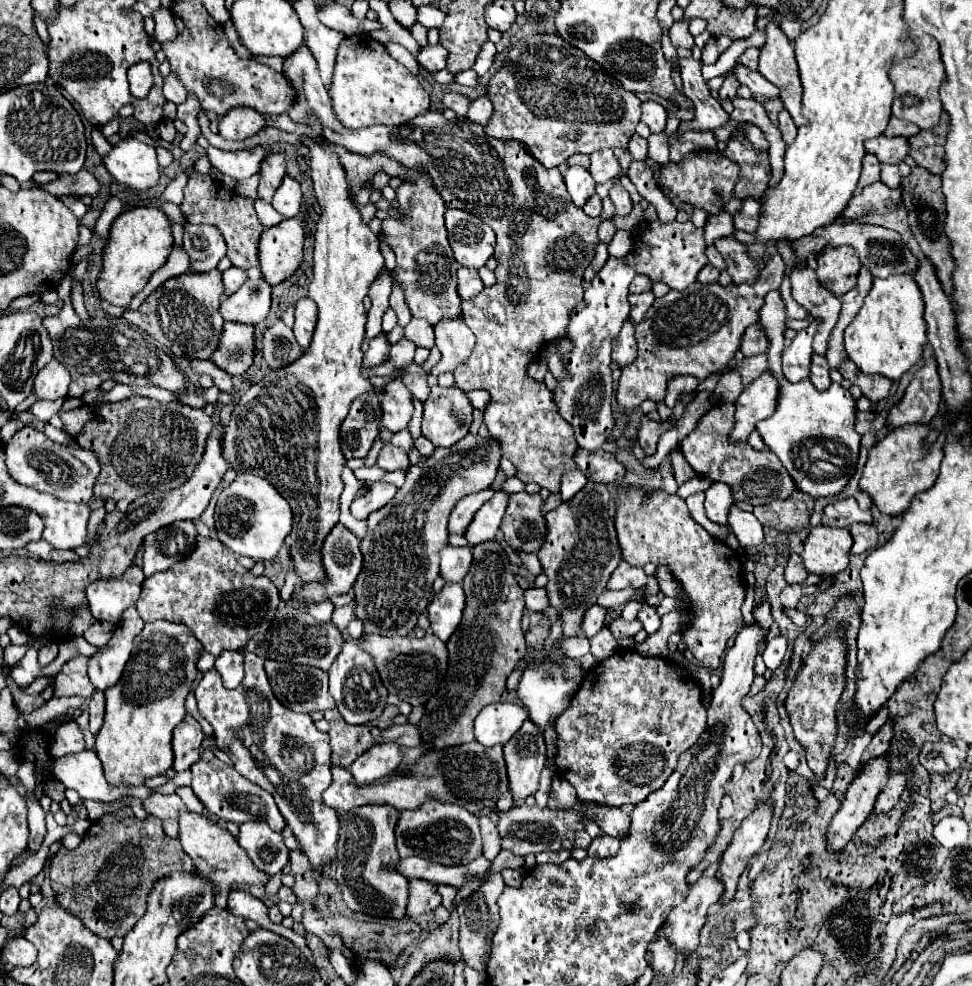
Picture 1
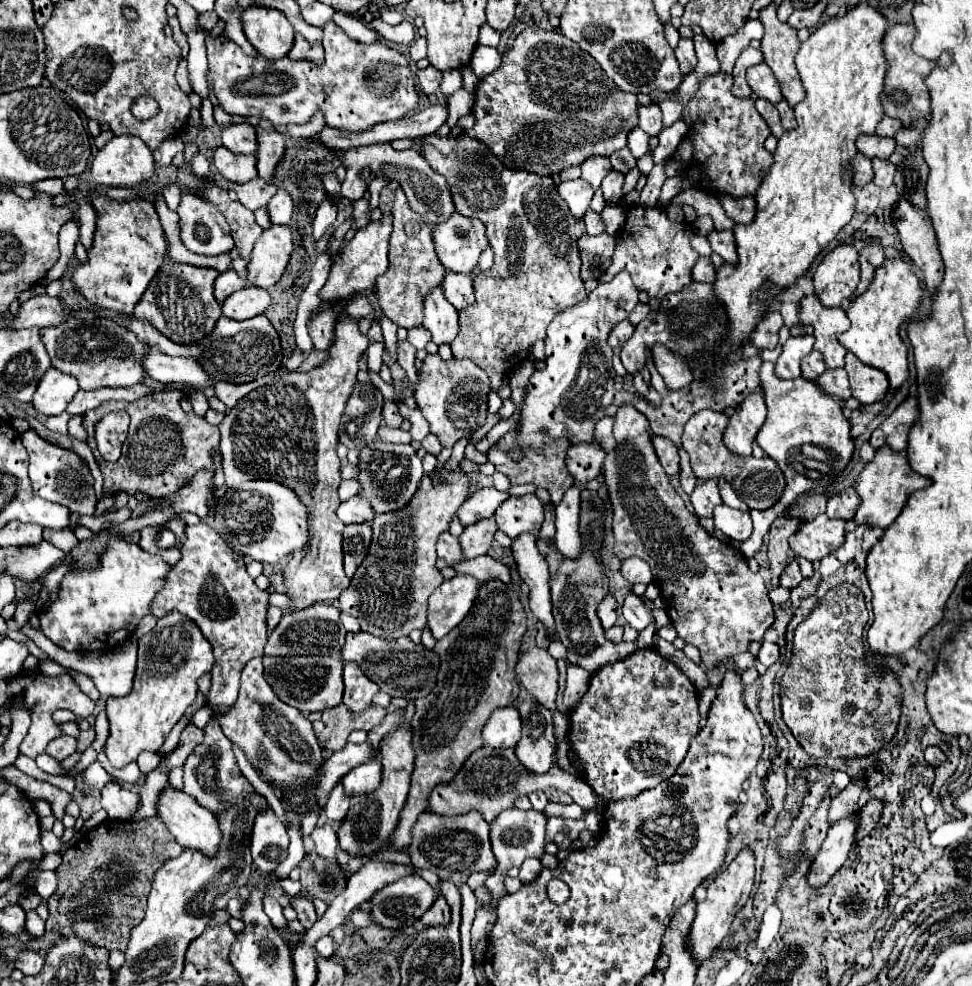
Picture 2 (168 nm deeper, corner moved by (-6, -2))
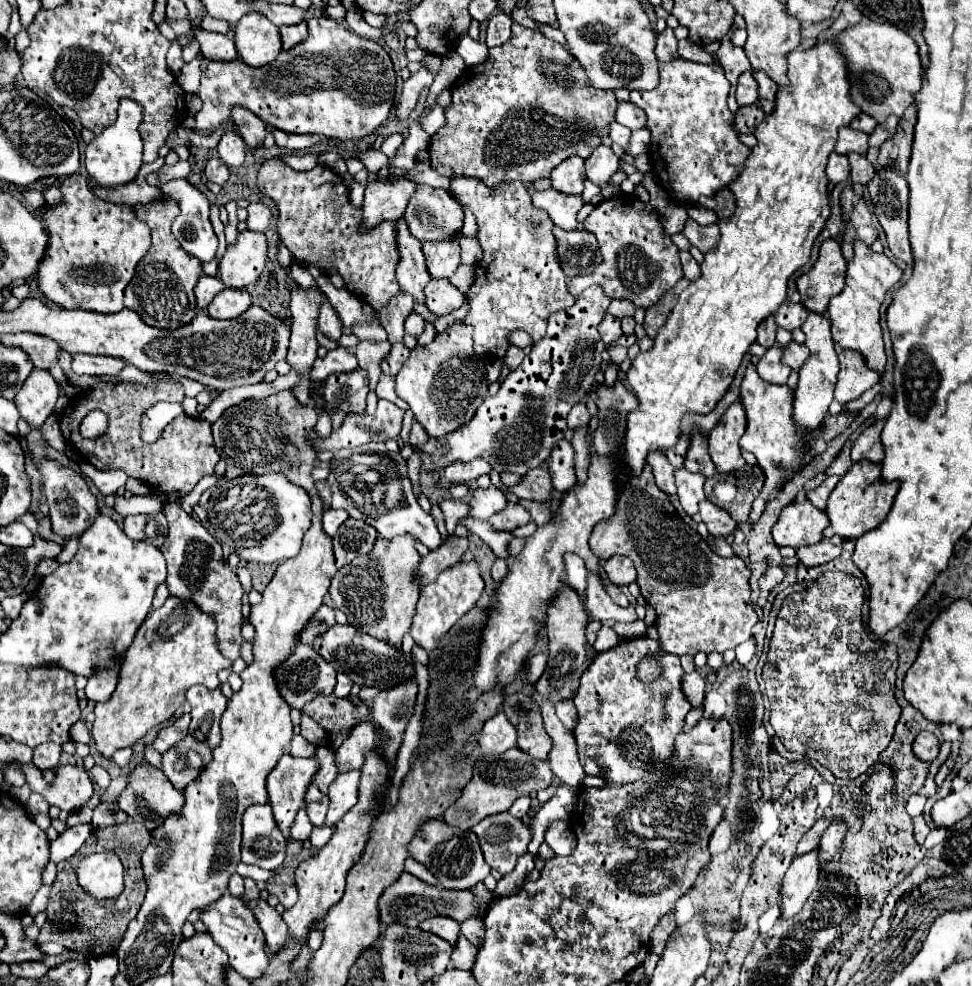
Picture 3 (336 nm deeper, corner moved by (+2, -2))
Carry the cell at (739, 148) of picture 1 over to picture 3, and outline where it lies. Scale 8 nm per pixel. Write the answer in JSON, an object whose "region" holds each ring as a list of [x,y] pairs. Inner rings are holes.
{"region":[[[686,59],[658,63],[660,83],[652,91],[632,91],[630,103],[646,113],[650,131],[650,159],[660,185],[676,203],[696,203],[698,195],[712,197],[744,169],[750,147],[738,141],[732,125],[734,113],[728,111],[726,99],[730,83],[718,63],[700,65]]]}

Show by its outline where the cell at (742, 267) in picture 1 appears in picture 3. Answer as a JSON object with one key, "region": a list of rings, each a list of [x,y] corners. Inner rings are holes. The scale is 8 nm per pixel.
{"region":[[[688,219],[686,221],[686,227],[682,231],[682,235],[694,245],[698,247],[702,253],[708,253],[710,249],[714,249],[718,245],[718,239],[720,239],[720,233],[718,233],[718,225],[698,225],[696,221]]]}

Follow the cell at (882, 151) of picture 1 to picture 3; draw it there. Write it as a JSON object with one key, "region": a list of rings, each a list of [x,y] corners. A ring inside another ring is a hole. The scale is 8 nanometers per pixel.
{"region":[[[842,127],[838,131],[838,141],[836,141],[834,151],[840,153],[840,155],[846,155],[850,151],[866,155],[866,151],[868,151],[868,135],[862,133],[862,131],[854,131],[850,127]]]}

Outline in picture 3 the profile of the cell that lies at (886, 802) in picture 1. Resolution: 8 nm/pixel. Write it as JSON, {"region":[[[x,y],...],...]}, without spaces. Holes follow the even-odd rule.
{"region":[[[832,823],[824,833],[822,833],[822,839],[820,839],[820,845],[818,845],[818,851],[820,851],[820,865],[822,863],[828,863],[834,853],[840,849],[842,845],[842,839],[846,835],[846,825],[844,823]]]}

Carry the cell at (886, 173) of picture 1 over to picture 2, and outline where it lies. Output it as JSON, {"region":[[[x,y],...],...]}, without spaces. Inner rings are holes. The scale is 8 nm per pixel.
{"region":[[[872,159],[872,167],[874,167],[874,183],[878,187],[886,189],[894,183],[894,175],[896,175],[896,165],[894,163]]]}

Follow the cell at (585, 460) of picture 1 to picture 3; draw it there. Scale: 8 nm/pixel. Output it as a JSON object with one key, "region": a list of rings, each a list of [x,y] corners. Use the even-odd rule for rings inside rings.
{"region":[[[566,439],[556,443],[556,447],[552,447],[550,457],[546,459],[546,467],[550,471],[552,487],[556,491],[564,493],[564,491],[568,491],[576,483],[576,475],[574,475],[574,449],[572,449],[572,445]]]}

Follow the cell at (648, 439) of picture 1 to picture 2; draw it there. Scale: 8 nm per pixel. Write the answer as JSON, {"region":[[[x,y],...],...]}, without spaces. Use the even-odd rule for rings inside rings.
{"region":[[[652,435],[652,443],[656,449],[656,455],[664,467],[664,471],[668,475],[678,475],[680,473],[680,465],[678,465],[678,449],[670,439],[664,439],[660,435]]]}

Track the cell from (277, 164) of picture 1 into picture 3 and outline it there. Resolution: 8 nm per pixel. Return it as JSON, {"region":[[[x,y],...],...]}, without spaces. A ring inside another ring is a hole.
{"region":[[[232,107],[232,123],[238,127],[242,139],[250,149],[258,147],[266,137],[266,125],[244,107]]]}

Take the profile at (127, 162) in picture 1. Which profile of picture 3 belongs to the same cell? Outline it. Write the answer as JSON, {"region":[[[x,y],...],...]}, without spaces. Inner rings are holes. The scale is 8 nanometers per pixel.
{"region":[[[122,99],[117,114],[116,123],[96,135],[84,151],[86,171],[100,187],[118,187],[132,181],[142,165],[142,139],[138,133],[138,125],[142,121],[142,107],[130,99]]]}

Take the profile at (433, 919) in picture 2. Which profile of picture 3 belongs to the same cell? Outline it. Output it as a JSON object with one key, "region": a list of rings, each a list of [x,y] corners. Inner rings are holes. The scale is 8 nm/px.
{"region":[[[432,917],[432,919],[426,919],[424,923],[420,923],[420,929],[442,937],[452,947],[456,945],[456,941],[460,937],[460,925],[454,919],[450,919],[450,917]]]}

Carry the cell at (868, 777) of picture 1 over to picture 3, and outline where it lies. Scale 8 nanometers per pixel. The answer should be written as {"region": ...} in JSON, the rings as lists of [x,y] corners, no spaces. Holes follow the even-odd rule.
{"region":[[[810,851],[792,861],[780,887],[782,919],[790,919],[802,911],[802,905],[806,903],[808,895],[816,889],[818,875],[820,875],[818,851]]]}

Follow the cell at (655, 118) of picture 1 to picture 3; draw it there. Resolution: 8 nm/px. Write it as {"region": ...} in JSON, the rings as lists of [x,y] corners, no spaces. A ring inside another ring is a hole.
{"region":[[[620,103],[616,109],[616,121],[624,127],[628,127],[630,131],[642,129],[646,123],[646,115],[644,111],[640,111],[640,107],[632,105],[632,103]]]}

